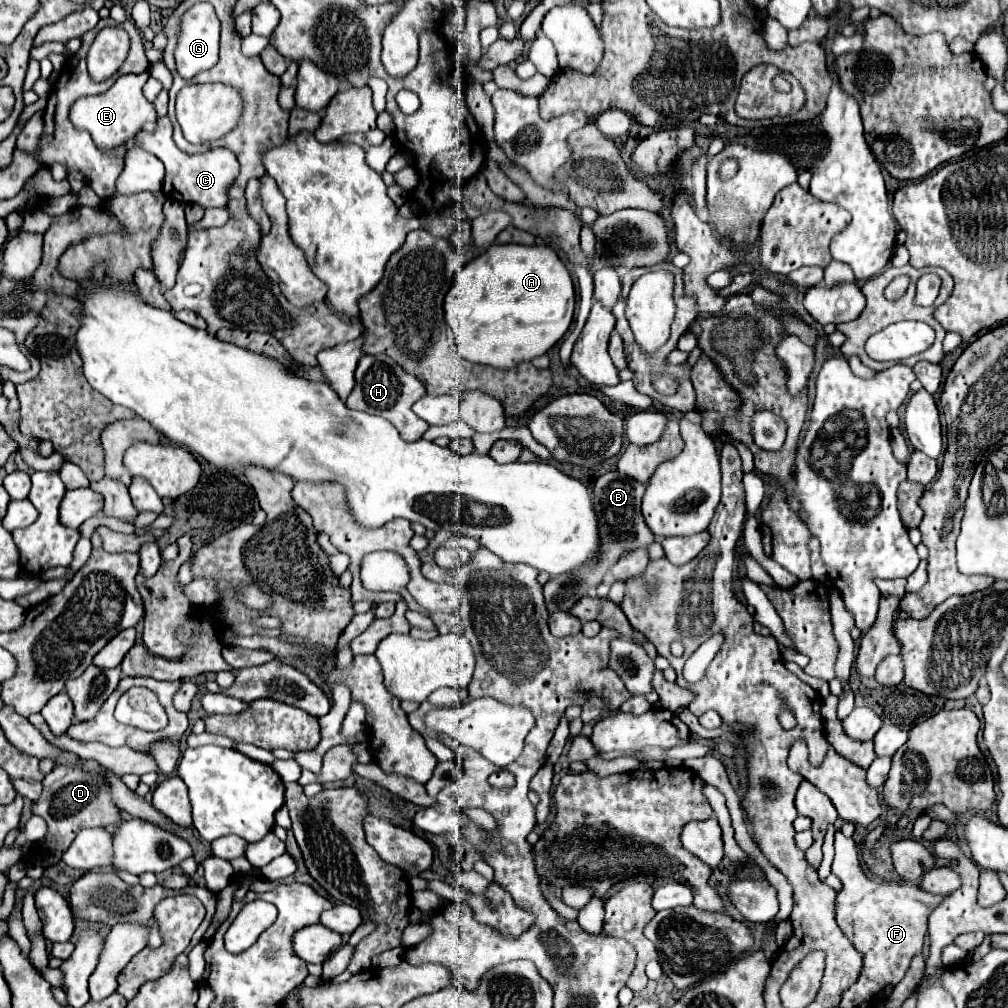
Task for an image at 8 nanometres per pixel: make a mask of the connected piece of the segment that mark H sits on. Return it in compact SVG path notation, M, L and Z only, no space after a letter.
M385 354L363 356L355 370L355 382L357 384L345 402L347 408L387 418L399 430L403 440L419 440L423 436L423 432L429 428L429 424L423 422L423 418L419 418L411 410L413 402L417 402L417 398L421 398L421 394L425 394L425 384L417 376L405 372L389 356L385 356Z

